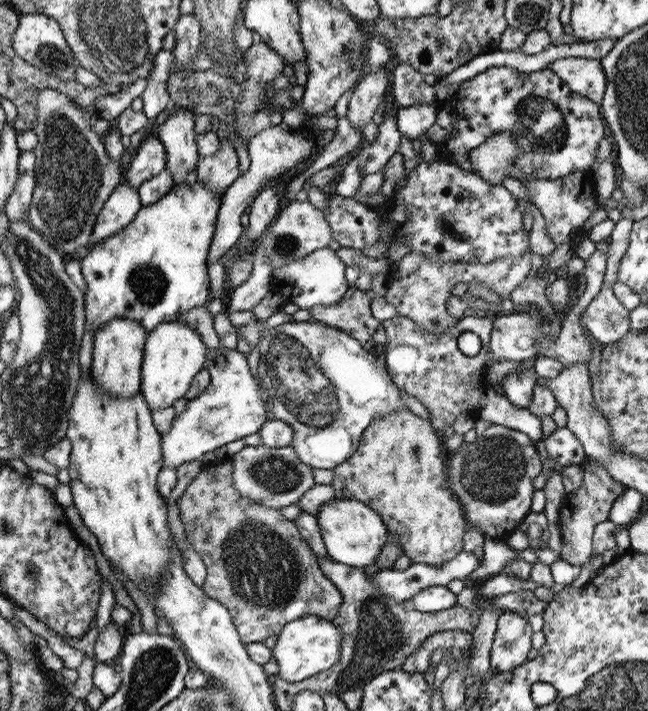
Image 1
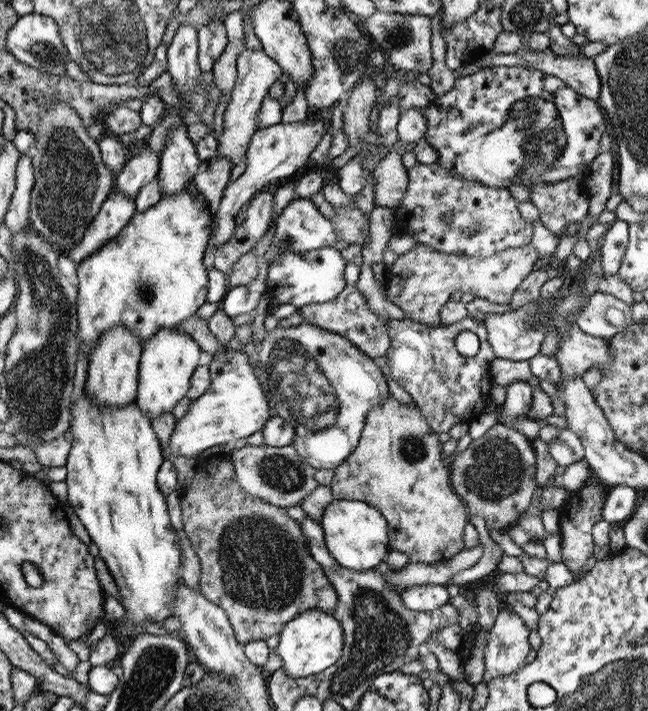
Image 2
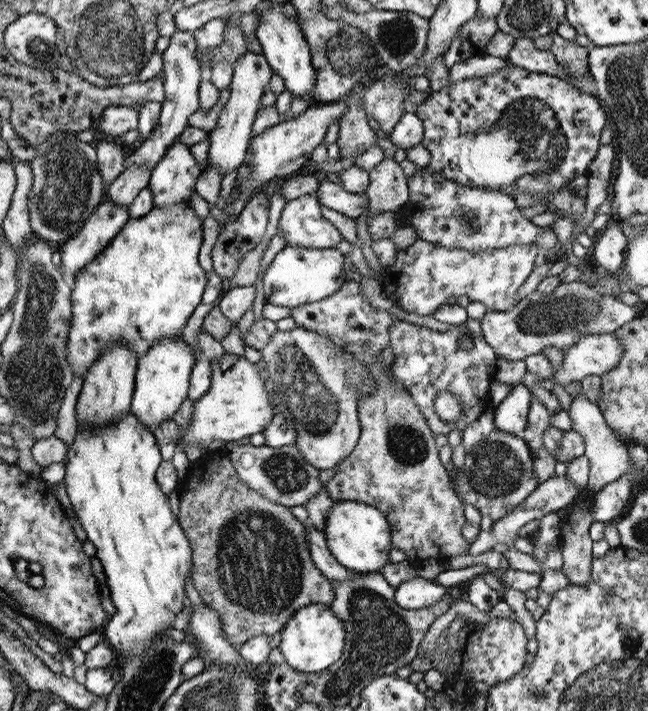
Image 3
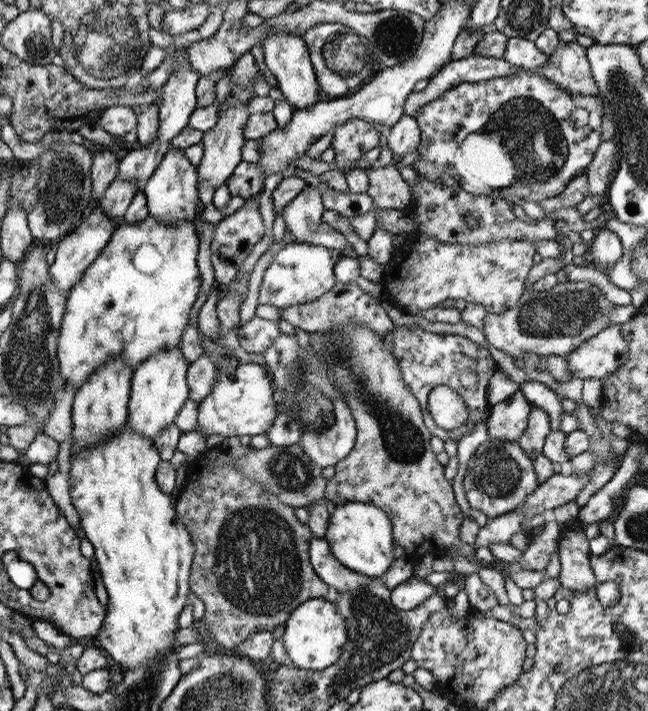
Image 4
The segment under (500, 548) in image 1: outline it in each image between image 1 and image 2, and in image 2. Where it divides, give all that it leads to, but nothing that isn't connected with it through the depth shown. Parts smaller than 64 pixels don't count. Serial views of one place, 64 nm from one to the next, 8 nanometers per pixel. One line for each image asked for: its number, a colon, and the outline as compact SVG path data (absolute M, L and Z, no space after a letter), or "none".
2: M467 516L469 518L469 524L473 524L479 532L479 542L485 544L485 550L483 550L483 556L479 558L479 562L475 566L471 566L469 570L463 570L459 574L453 574L449 584L471 584L471 582L487 582L489 578L497 576L497 568L495 564L501 560L503 556L503 550L499 550L499 546L487 536L487 528L485 528L485 520L479 518L479 516Z

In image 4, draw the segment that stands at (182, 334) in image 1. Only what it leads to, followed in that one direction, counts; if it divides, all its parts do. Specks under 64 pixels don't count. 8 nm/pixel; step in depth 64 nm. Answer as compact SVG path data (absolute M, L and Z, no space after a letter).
M179 348L161 350L153 354L149 360L141 362L141 366L131 376L131 392L129 392L129 404L127 404L127 424L133 432L153 442L167 426L175 422L175 416L189 400L187 368L189 368L189 362L183 358Z

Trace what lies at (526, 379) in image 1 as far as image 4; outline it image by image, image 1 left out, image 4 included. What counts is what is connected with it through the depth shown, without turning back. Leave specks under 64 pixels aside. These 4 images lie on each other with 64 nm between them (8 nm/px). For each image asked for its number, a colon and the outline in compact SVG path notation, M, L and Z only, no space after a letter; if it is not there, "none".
2: M511 382L507 386L507 396L505 402L501 404L501 418L497 420L503 426L509 426L517 418L527 416L533 400L533 390L527 382Z
3: M515 384L513 390L503 398L497 408L493 408L493 426L501 432L511 432L517 438L527 428L527 414L531 404L531 392L529 388Z
4: M517 390L507 400L489 408L489 418L485 422L487 436L491 440L509 440L511 444L517 442L527 428L529 412L529 400L525 400L523 392Z

